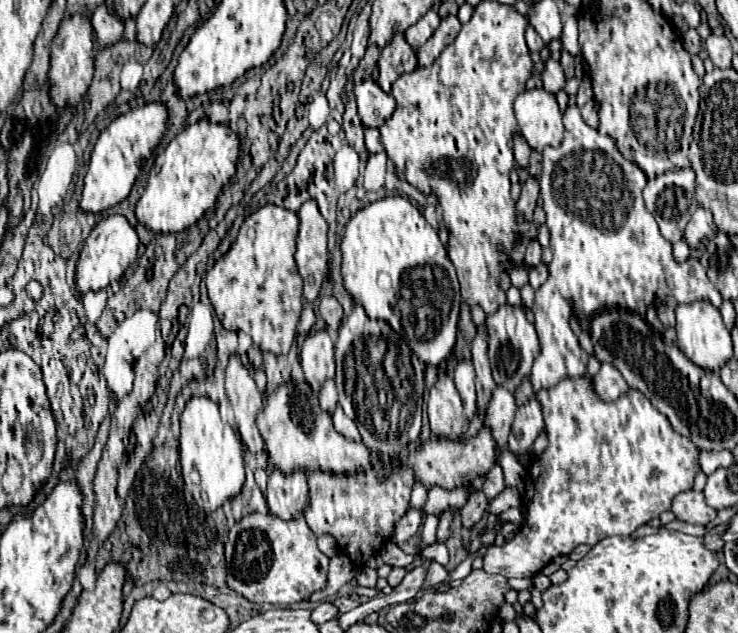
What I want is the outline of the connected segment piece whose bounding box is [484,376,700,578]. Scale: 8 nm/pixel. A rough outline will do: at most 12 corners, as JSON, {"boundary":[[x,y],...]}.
{"boundary":[[638,390],[536,392],[548,448],[484,570],[532,578],[630,536],[698,448]]}

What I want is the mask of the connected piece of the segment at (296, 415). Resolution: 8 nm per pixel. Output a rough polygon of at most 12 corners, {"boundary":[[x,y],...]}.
{"boundary":[[306,382],[256,422],[270,468],[358,472],[376,456],[334,432]]}

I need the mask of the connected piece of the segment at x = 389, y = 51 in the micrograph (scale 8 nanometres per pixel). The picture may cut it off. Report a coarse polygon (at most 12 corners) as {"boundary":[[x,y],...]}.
{"boundary":[[398,32],[382,48],[377,83],[392,82],[418,66],[416,50]]}

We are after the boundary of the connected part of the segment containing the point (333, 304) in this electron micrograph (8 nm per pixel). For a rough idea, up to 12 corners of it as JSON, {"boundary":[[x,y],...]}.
{"boundary":[[322,296],[320,316],[328,332],[342,322],[342,306],[334,296]]}

